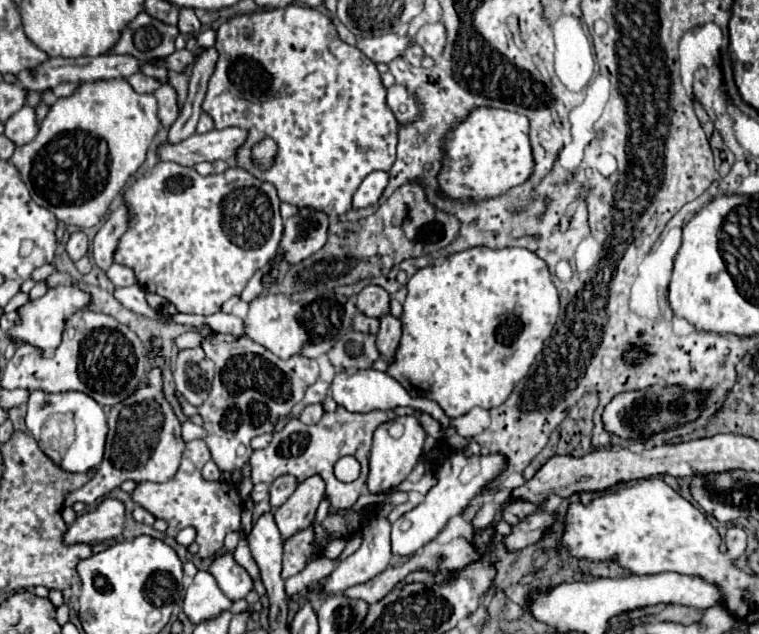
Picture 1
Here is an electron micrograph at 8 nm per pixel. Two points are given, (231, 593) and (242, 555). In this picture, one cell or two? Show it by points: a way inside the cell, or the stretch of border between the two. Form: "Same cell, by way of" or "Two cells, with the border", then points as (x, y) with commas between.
Two cells, with the border (233, 553), (233, 558), (235, 559), (235, 562), (237, 562), (239, 566), (245, 568), (245, 570), (252, 576), (252, 579), (254, 579)

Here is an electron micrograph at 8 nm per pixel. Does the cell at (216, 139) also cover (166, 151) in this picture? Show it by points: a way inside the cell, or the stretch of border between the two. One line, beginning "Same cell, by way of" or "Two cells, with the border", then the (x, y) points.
Same cell, by way of (215, 138)

